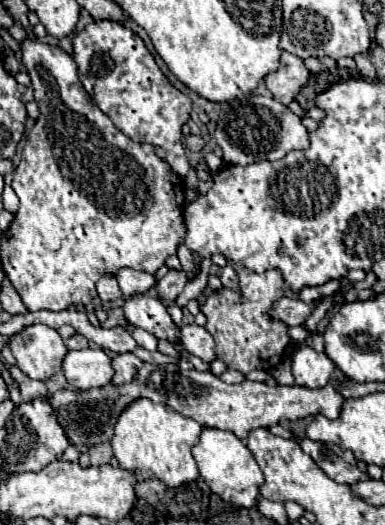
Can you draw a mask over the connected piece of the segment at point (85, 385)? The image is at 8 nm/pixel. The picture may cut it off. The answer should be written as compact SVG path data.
M81 349L69 351L63 359L63 375L67 383L77 391L89 391L103 387L113 377L111 359L103 349Z

